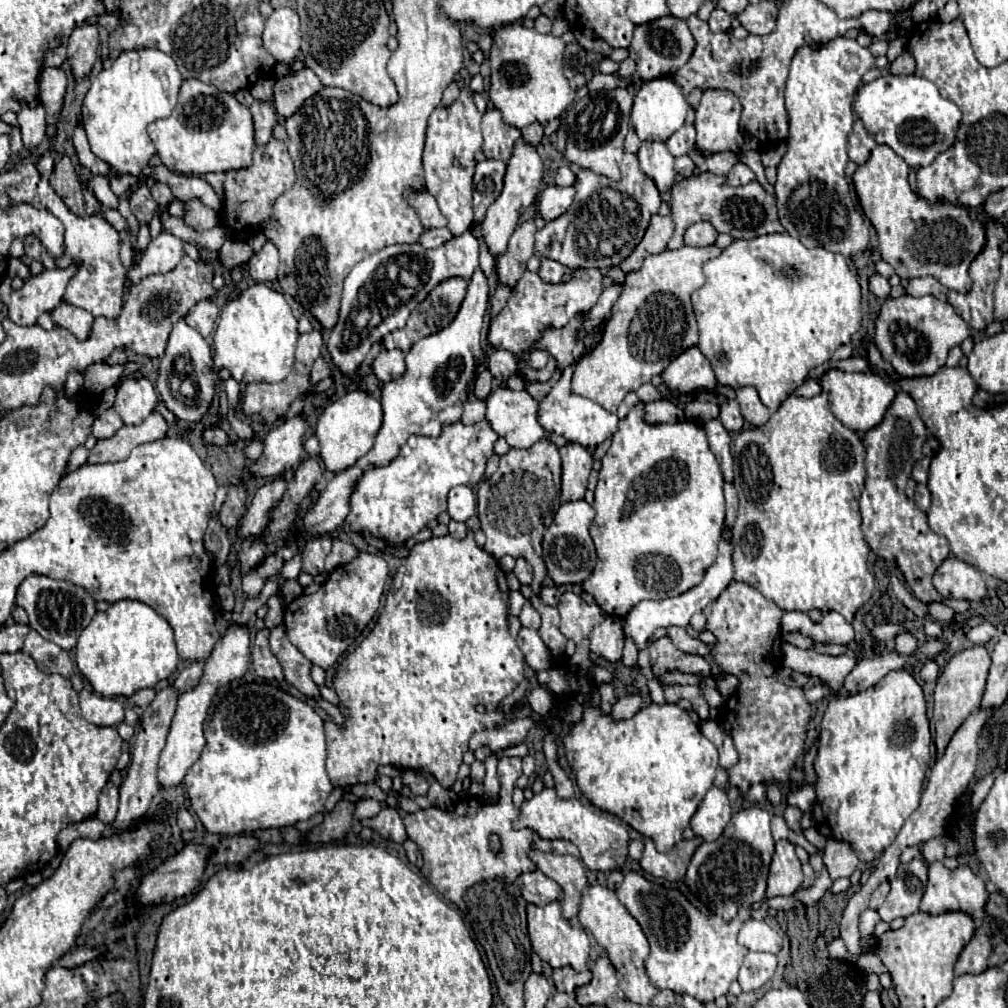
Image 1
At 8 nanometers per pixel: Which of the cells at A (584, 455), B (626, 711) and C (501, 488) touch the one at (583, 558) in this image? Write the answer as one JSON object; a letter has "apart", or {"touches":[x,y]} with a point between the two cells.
{"A":{"touches":[571,500]},"B":"apart","C":{"touches":[542,540]}}

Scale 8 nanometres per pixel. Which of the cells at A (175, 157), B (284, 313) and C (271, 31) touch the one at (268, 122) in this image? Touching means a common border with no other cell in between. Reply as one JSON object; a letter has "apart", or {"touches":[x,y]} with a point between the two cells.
{"A":{"touches":[253,126]},"B":"apart","C":"apart"}

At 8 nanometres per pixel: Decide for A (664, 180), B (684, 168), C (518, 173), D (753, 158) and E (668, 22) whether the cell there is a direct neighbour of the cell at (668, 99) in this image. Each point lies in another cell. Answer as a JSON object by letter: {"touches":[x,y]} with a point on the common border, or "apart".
{"A":{"touches":[654,140]},"B":"apart","C":"apart","D":"apart","E":{"touches":[656,77]}}

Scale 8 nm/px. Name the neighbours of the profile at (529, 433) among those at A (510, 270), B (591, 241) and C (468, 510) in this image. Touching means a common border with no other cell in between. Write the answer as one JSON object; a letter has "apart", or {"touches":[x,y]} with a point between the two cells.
{"A":"apart","B":"apart","C":"apart"}

